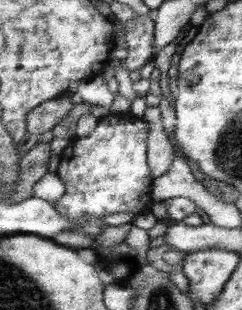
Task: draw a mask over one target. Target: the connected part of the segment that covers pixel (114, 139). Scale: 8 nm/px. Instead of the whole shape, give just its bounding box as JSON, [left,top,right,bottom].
[54,112,153,239]

